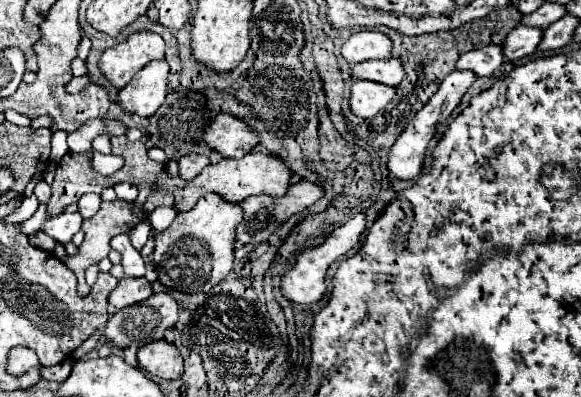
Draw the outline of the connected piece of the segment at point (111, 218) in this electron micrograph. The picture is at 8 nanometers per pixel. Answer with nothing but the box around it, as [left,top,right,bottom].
[65,200,149,296]

